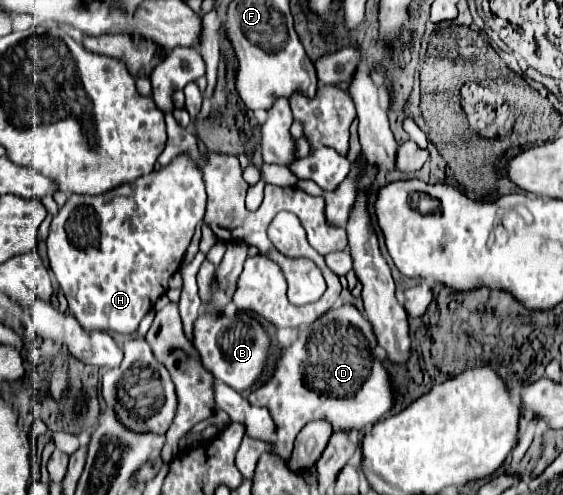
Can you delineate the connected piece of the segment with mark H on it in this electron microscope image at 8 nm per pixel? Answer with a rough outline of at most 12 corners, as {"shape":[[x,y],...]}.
{"shape":[[200,164],[50,224],[50,268],[88,330],[134,334],[206,208]]}

